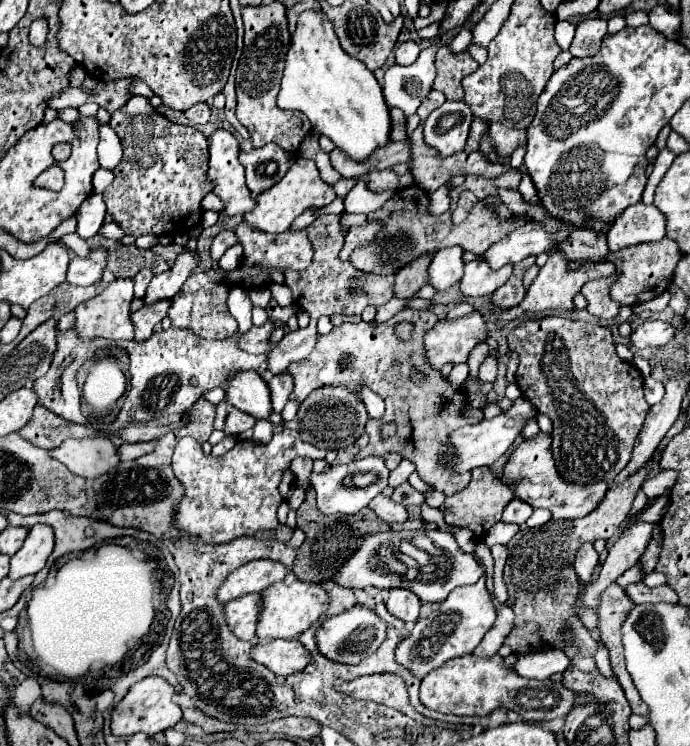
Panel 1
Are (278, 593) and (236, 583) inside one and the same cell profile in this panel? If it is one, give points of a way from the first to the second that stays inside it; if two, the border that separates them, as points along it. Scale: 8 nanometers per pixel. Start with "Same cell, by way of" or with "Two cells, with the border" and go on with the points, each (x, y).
Two cells, with the border (261, 593), (262, 591), (268, 589), (269, 586), (274, 585), (274, 583), (283, 581)

